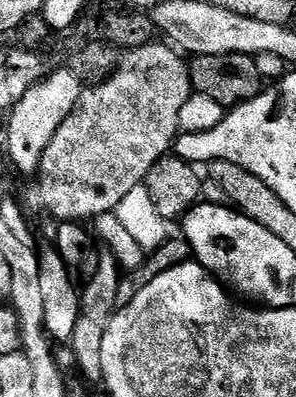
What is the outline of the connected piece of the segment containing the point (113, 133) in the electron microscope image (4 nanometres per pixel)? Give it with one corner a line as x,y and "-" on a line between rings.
164,42
127,49
110,79
83,89
77,104
46,146
38,171
40,200
50,215
57,216
57,221
88,222
84,220
115,213
122,198
143,185
150,166
173,151
180,132
182,105
194,91
189,61
175,47
160,43

